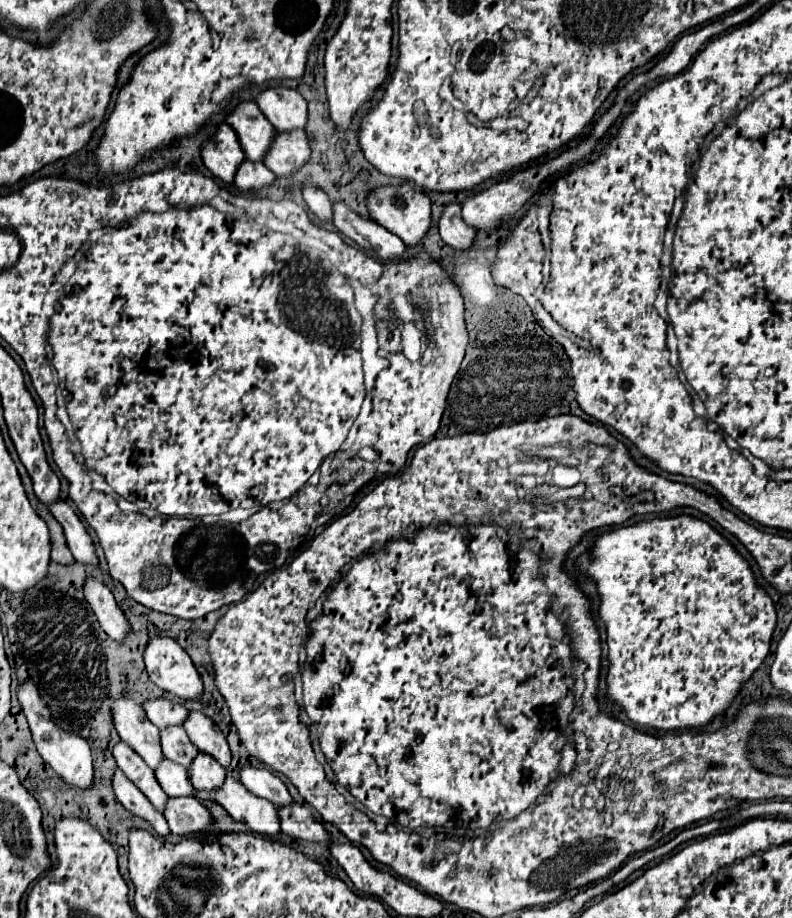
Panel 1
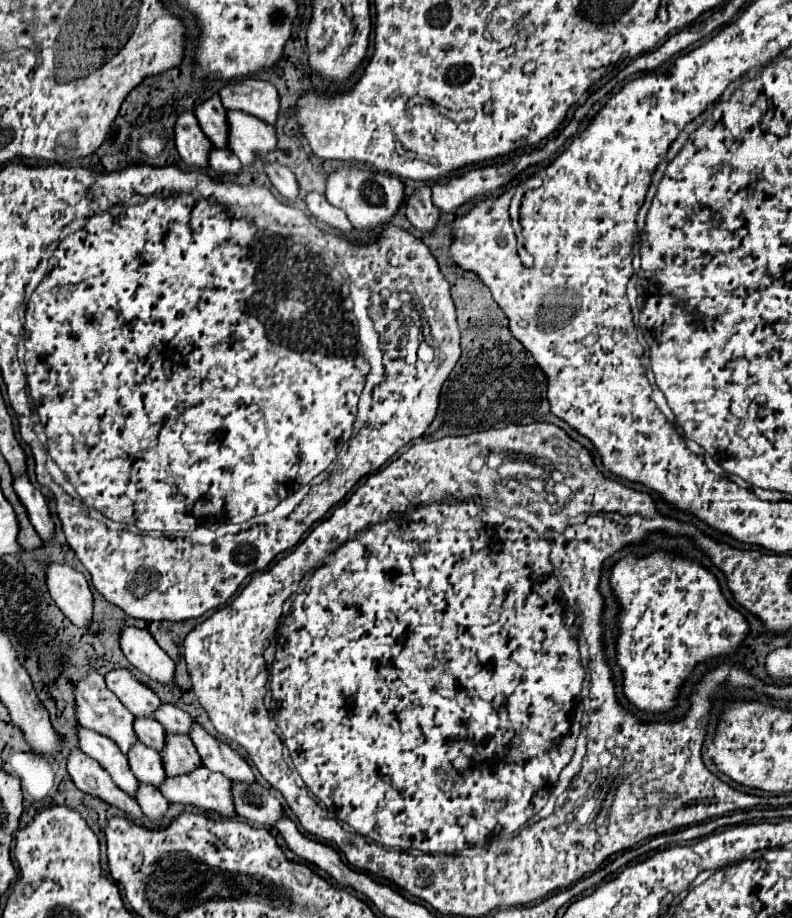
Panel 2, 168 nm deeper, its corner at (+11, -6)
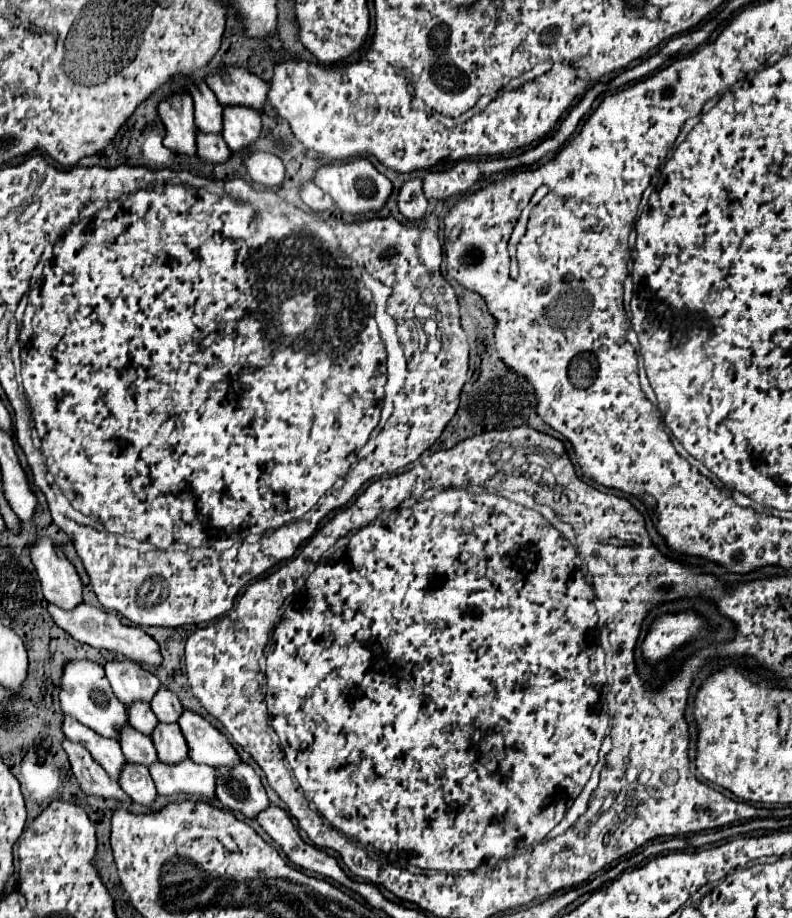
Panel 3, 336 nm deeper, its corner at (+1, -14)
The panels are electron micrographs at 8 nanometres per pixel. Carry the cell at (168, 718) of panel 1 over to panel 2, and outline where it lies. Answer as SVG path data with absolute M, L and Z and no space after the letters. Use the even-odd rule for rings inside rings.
M127 669L109 671L105 675L105 683L133 715L153 715L153 711L161 705L159 697Z

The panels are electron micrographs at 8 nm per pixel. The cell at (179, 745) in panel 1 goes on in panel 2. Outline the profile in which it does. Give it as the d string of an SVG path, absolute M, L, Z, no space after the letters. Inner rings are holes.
M147 715L145 717L135 717L133 729L135 729L137 737L147 747L153 747L155 751L161 751L161 747L165 743L165 729L161 727L161 723L157 723L157 719L147 717Z

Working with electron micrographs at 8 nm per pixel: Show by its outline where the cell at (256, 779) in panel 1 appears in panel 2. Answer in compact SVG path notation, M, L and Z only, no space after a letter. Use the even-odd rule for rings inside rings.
M193 723L189 737L201 757L203 767L211 771L219 771L227 775L227 779L231 781L245 781L245 783L255 781L253 771L247 765L247 761L237 751L233 751L227 743L209 735L199 723Z

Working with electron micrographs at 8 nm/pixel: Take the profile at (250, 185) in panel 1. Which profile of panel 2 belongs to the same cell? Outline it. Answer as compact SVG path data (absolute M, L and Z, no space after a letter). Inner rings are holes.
M213 147L209 153L209 167L217 173L239 173L241 163L229 149L217 149Z

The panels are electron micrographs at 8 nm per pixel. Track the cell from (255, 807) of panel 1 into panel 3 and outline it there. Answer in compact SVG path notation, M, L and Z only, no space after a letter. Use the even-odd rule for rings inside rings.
M185 759L177 765L163 765L161 761L149 767L159 795L189 795L193 799L215 801L217 775L213 767L197 765Z

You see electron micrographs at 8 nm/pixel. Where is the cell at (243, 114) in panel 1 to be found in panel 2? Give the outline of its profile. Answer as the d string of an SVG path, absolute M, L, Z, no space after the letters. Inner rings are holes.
M213 95L211 99L199 103L195 107L195 117L201 125L201 131L215 147L225 147L225 107L219 99L219 95Z

